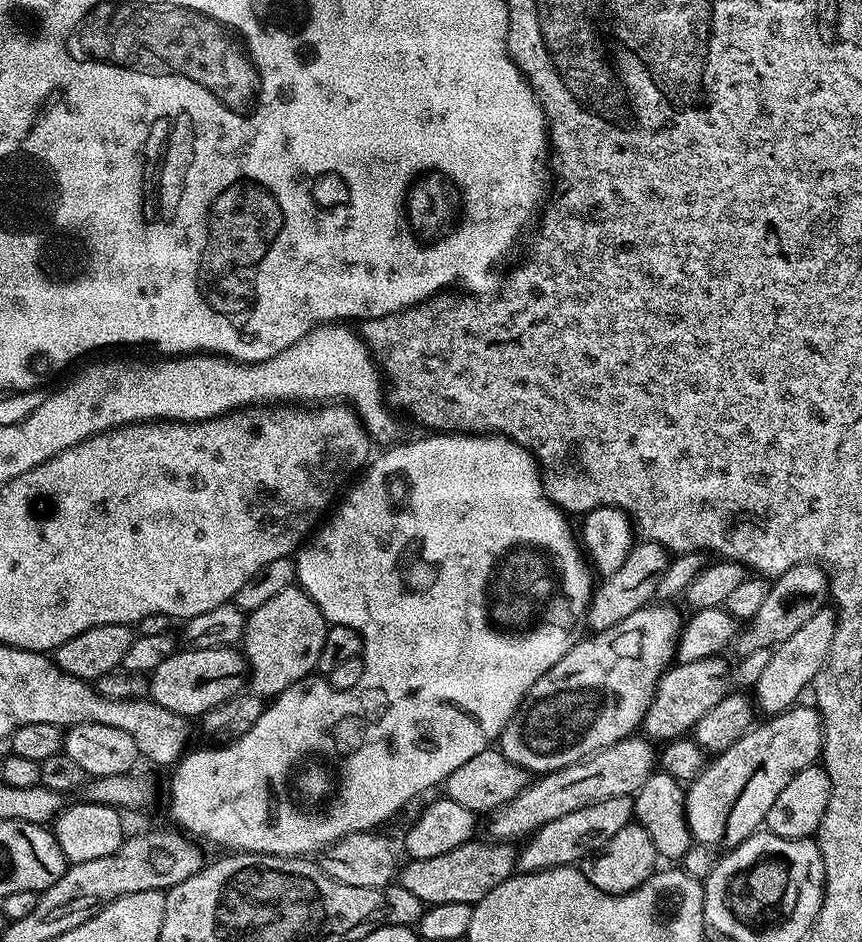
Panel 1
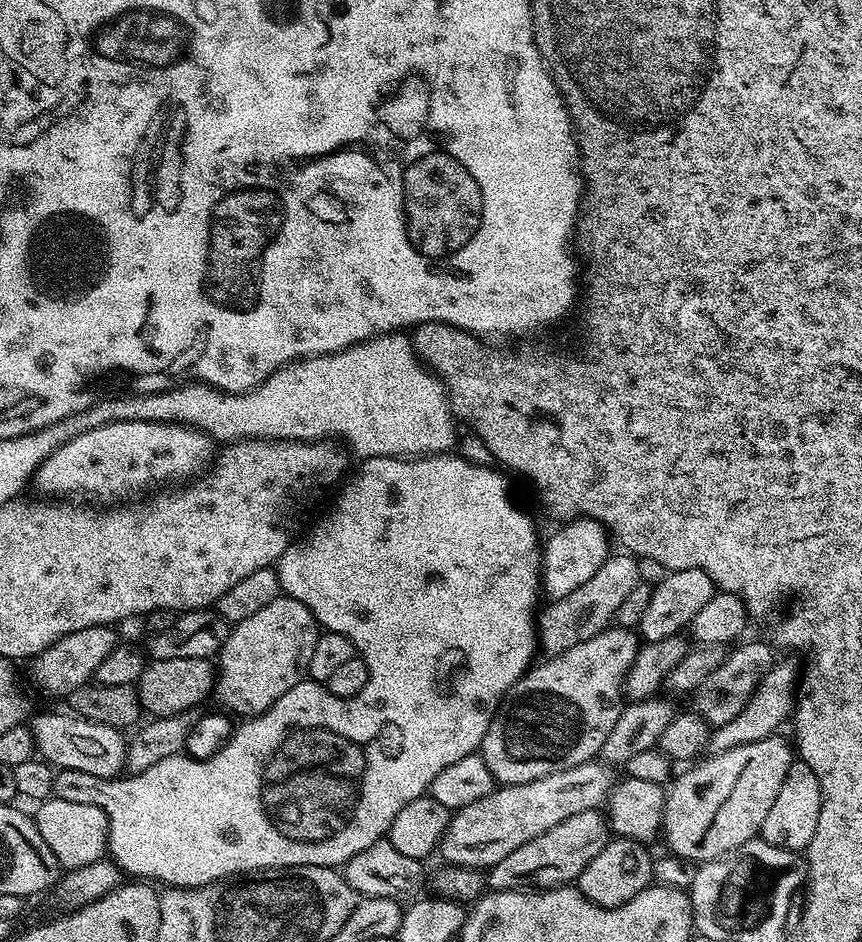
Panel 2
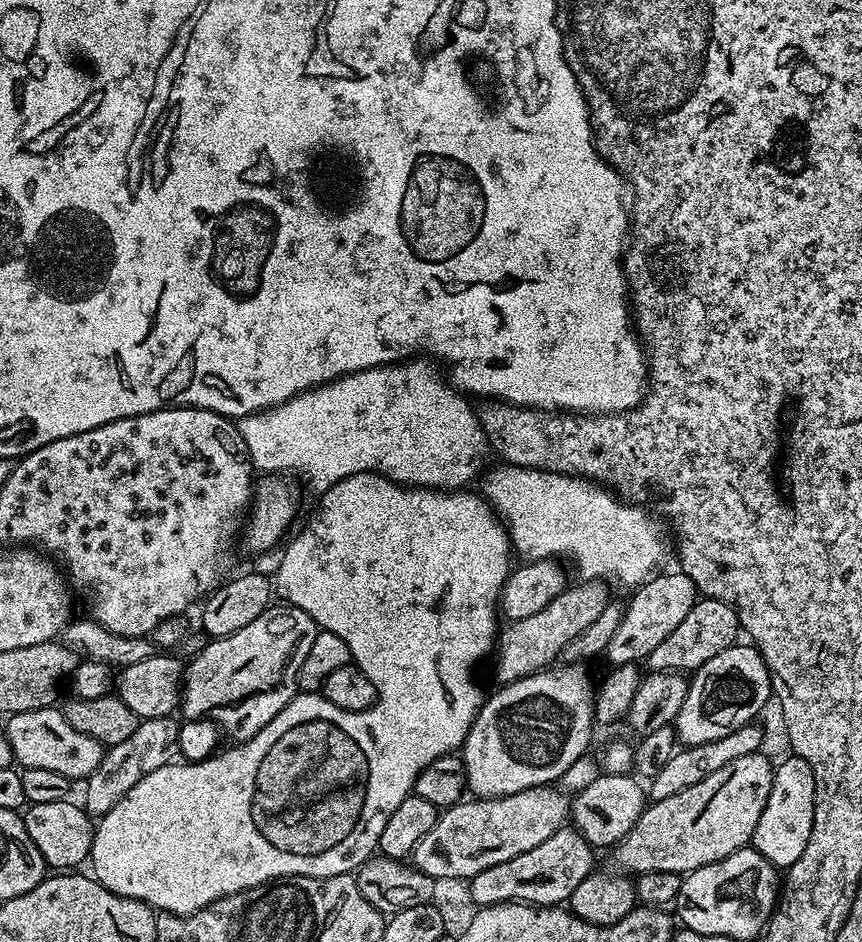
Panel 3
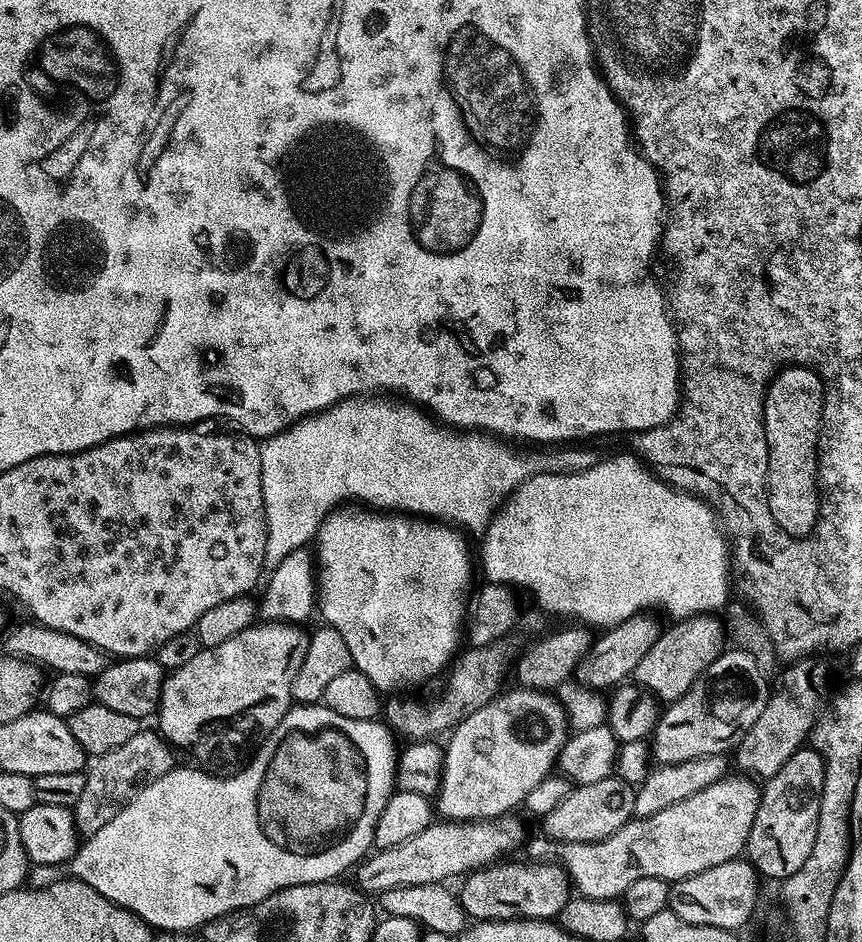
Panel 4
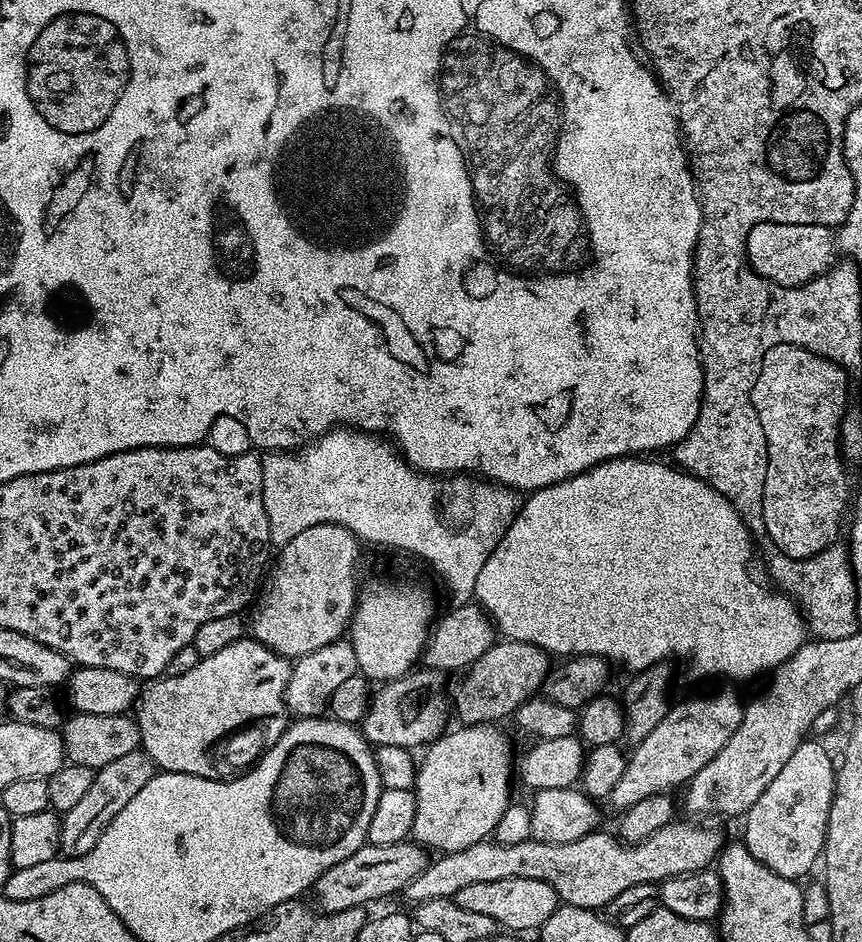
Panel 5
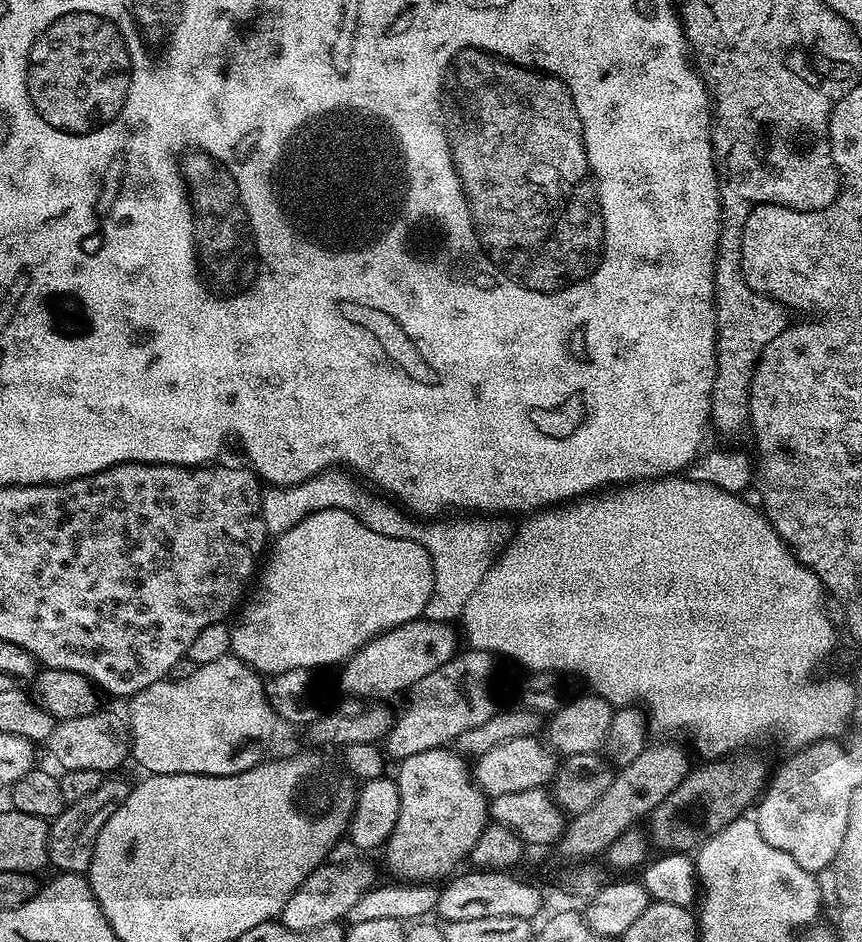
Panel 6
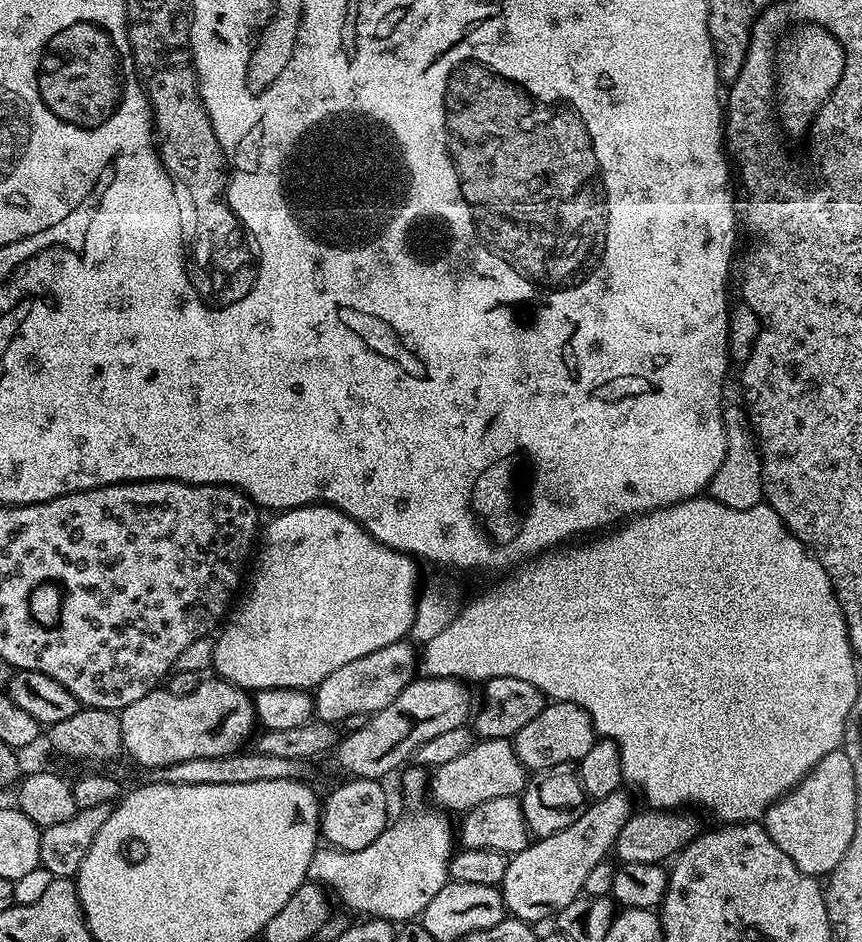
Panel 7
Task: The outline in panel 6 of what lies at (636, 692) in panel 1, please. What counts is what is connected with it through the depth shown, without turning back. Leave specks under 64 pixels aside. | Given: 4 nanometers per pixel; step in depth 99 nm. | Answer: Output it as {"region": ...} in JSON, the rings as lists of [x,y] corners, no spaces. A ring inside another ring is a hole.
{"region":[[[447,747],[422,750],[422,754],[410,754],[410,758],[399,761],[397,768],[400,769],[394,773],[400,799],[398,822],[382,848],[384,860],[397,881],[436,882],[439,876],[447,877],[453,871],[451,868],[471,853],[474,842],[478,842],[482,827],[480,819],[486,816],[486,798],[476,787],[469,765],[464,764],[467,764],[465,757]]]}

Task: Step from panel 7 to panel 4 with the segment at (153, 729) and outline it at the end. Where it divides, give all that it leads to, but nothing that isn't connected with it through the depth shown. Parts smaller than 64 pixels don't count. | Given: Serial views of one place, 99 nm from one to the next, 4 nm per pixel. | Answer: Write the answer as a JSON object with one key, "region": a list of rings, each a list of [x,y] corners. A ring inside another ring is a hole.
{"region":[[[257,622],[242,630],[242,634],[234,634],[234,638],[221,642],[219,646],[201,647],[190,662],[165,675],[154,713],[159,734],[173,749],[192,752],[193,758],[197,760],[193,761],[205,769],[224,770],[220,768],[227,764],[239,765],[249,755],[253,745],[269,736],[278,722],[282,722],[289,708],[293,707],[294,674],[298,674],[298,666],[302,666],[302,658],[306,658],[308,649],[309,633],[302,629],[287,622]]]}

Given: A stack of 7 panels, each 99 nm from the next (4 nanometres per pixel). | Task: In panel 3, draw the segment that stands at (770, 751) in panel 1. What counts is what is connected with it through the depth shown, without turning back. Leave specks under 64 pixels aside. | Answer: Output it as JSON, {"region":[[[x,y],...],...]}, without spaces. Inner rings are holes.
{"region":[[[756,751],[754,753],[745,754],[742,758],[736,758],[732,762],[722,766],[720,770],[714,770],[709,777],[704,778],[702,781],[688,786],[684,790],[678,790],[676,794],[671,794],[668,798],[662,798],[655,802],[649,803],[643,814],[638,818],[638,822],[630,830],[630,834],[626,834],[626,838],[620,841],[618,847],[615,849],[616,860],[621,864],[623,871],[628,874],[641,874],[654,870],[666,870],[667,872],[675,872],[677,874],[687,874],[698,870],[702,866],[706,866],[710,862],[718,862],[722,858],[726,858],[730,854],[734,854],[739,848],[745,847],[751,841],[754,834],[754,826],[758,826],[758,818],[762,818],[762,810],[766,806],[766,798],[770,798],[770,786],[772,785],[772,774],[774,771],[773,761],[768,761],[763,756],[763,751]]]}

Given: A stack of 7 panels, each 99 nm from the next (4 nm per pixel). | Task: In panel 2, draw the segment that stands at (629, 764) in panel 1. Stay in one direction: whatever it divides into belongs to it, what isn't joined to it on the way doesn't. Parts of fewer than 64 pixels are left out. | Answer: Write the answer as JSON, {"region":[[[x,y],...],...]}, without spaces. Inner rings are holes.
{"region":[[[589,762],[546,774],[546,778],[534,778],[534,782],[497,787],[486,798],[478,798],[478,802],[470,802],[470,806],[451,813],[438,856],[448,866],[490,869],[502,862],[506,854],[518,850],[522,842],[546,834],[546,830],[558,826],[558,822],[566,822],[566,818],[574,814],[599,809],[614,787],[612,772],[613,769],[603,762]]]}

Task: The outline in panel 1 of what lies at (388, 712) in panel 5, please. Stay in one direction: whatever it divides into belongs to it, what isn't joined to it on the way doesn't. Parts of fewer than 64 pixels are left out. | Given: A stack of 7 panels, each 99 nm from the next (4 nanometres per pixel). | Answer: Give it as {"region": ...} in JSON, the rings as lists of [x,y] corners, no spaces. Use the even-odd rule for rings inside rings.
{"region":[[[647,542],[637,543],[626,558],[626,562],[622,562],[622,566],[618,566],[618,570],[614,570],[614,574],[603,577],[595,585],[586,613],[586,624],[592,627],[589,629],[593,633],[610,630],[610,626],[618,626],[618,622],[622,622],[622,618],[630,618],[630,614],[645,607],[653,599],[656,593],[656,580],[667,563],[667,551],[660,545]]]}

